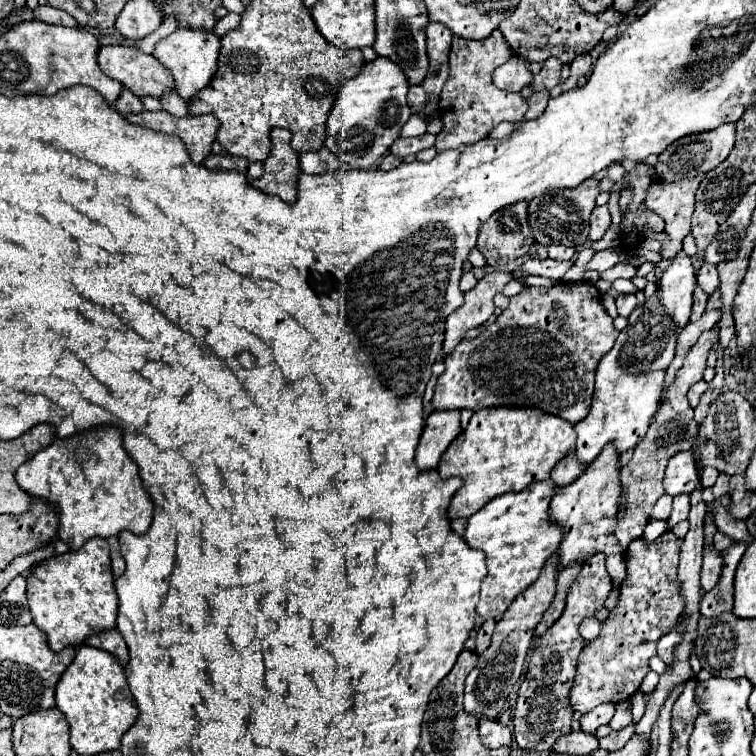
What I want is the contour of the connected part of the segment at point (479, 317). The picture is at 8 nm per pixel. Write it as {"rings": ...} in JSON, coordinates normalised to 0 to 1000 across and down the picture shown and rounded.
{"rings":[[[655,357],[634,370],[631,381],[623,386],[615,386],[615,402],[594,415],[589,426],[589,455],[586,468],[594,468],[612,447],[612,442],[623,434],[631,434],[647,423],[647,418],[655,410],[652,392],[668,381],[671,373],[676,373],[673,360]]]}

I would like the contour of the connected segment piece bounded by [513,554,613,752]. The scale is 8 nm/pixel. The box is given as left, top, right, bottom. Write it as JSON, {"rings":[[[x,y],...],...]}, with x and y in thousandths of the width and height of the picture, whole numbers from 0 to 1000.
{"rings":[[[800,733],[782,735],[750,786],[750,802],[745,815],[724,833],[724,839],[713,847],[713,857],[702,865],[694,899],[687,913],[681,950],[679,950],[681,981],[687,989],[708,992],[708,995],[729,992],[729,987],[739,974],[755,968],[758,937],[753,934],[753,910],[761,897],[763,870],[776,852],[766,839],[766,825],[774,817],[784,815],[787,807],[798,802],[808,778],[811,772],[800,754]]]}

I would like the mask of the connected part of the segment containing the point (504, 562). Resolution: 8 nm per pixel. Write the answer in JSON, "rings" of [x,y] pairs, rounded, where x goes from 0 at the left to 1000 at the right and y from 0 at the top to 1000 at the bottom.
{"rings":[[[729,635],[708,638],[689,651],[673,651],[652,659],[647,667],[642,667],[642,672],[620,685],[612,712],[623,725],[636,725],[642,730],[647,757],[636,775],[634,815],[660,820],[679,791],[713,765],[724,738],[737,730],[745,701],[726,683],[731,656],[734,640]]]}

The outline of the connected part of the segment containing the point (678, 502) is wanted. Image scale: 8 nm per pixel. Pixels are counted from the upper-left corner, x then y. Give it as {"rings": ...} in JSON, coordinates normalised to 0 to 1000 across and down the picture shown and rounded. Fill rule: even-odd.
{"rings":[[[909,653],[893,656],[890,659],[890,677],[888,677],[888,685],[882,688],[885,698],[890,698],[901,688],[909,688],[909,680],[911,680],[911,656]]]}

